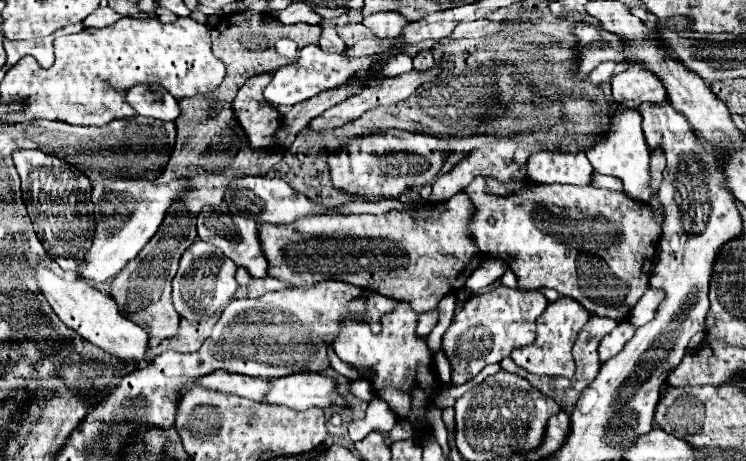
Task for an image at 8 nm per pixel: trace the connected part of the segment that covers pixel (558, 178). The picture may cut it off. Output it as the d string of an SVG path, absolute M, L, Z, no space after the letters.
M535 152L527 158L527 176L539 184L591 184L591 172L583 172L583 156L579 154L581 152Z

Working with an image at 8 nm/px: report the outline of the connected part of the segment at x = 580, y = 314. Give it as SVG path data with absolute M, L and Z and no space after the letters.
M561 297L554 303L549 303L539 318L537 318L537 338L531 346L513 352L511 358L517 366L525 368L537 376L575 376L575 360L571 356L571 348L575 344L578 333L590 318L589 312L570 297Z

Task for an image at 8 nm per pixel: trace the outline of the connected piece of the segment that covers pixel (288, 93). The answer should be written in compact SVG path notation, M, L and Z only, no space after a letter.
M311 44L311 46L303 48L303 56L301 58L297 58L295 62L289 62L289 64L279 66L273 72L269 72L271 74L271 82L265 86L263 96L265 96L265 100L269 104L293 106L293 104L299 104L301 100L307 100L307 98L319 94L321 90L335 88L335 86L343 84L345 80L349 80L351 76L365 72L371 62L373 62L373 58L369 58L369 56L347 60L341 54L327 54L319 46Z

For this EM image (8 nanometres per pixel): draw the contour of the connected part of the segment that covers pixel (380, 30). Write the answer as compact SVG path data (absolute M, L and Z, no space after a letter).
M379 12L365 18L365 26L369 26L379 38L395 38L409 22L403 20L397 12Z

